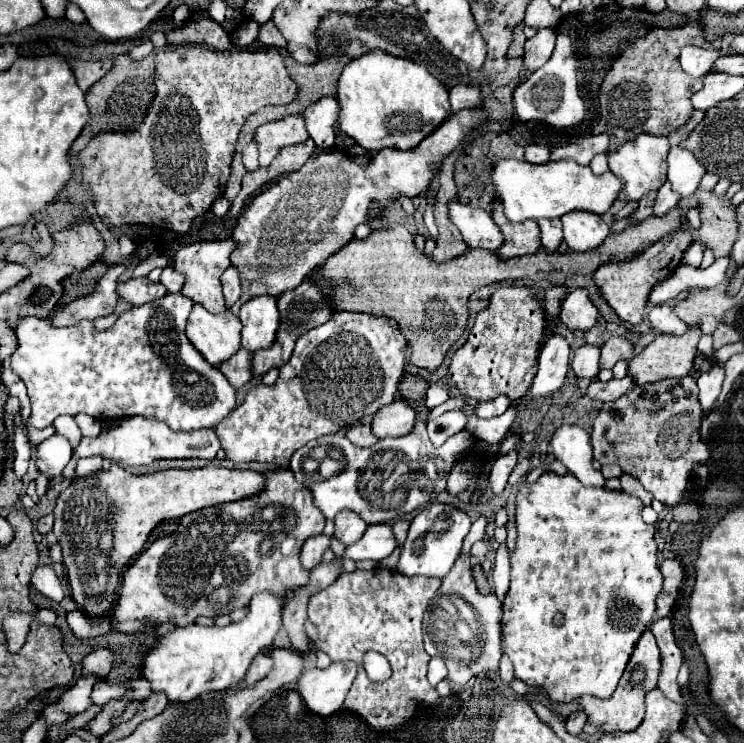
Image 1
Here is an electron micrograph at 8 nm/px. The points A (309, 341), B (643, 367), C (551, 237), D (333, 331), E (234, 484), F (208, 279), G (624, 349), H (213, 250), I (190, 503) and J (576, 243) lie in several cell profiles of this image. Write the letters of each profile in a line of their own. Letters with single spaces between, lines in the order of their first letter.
A D
B
C
E I
F H
G
J

